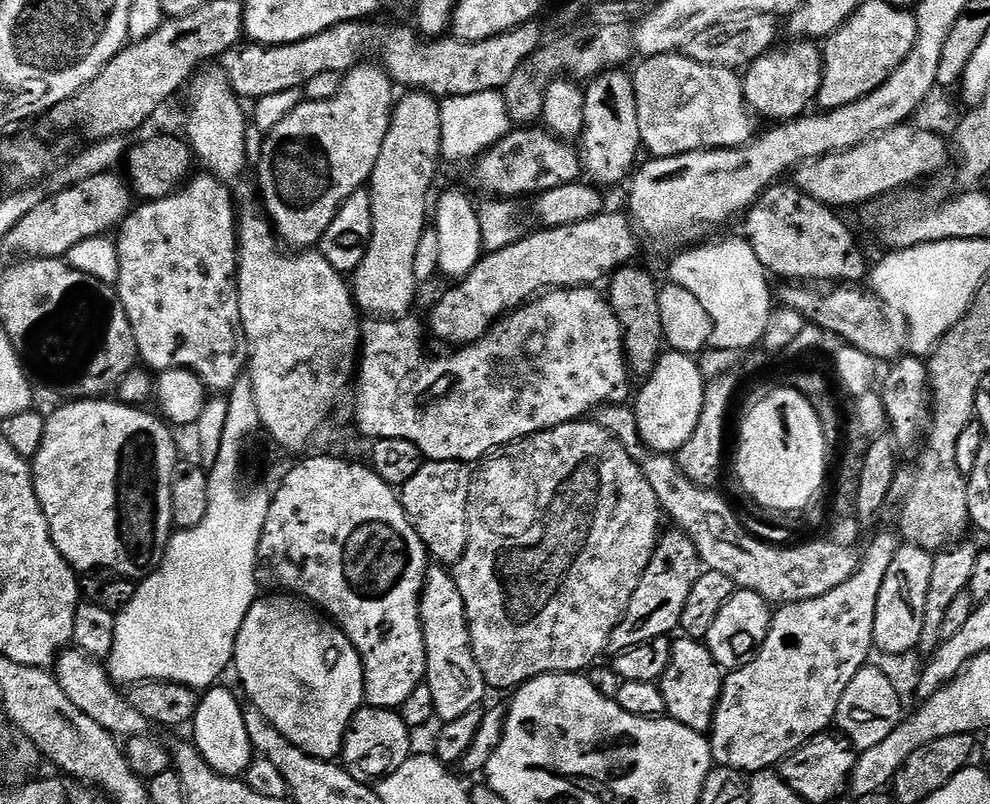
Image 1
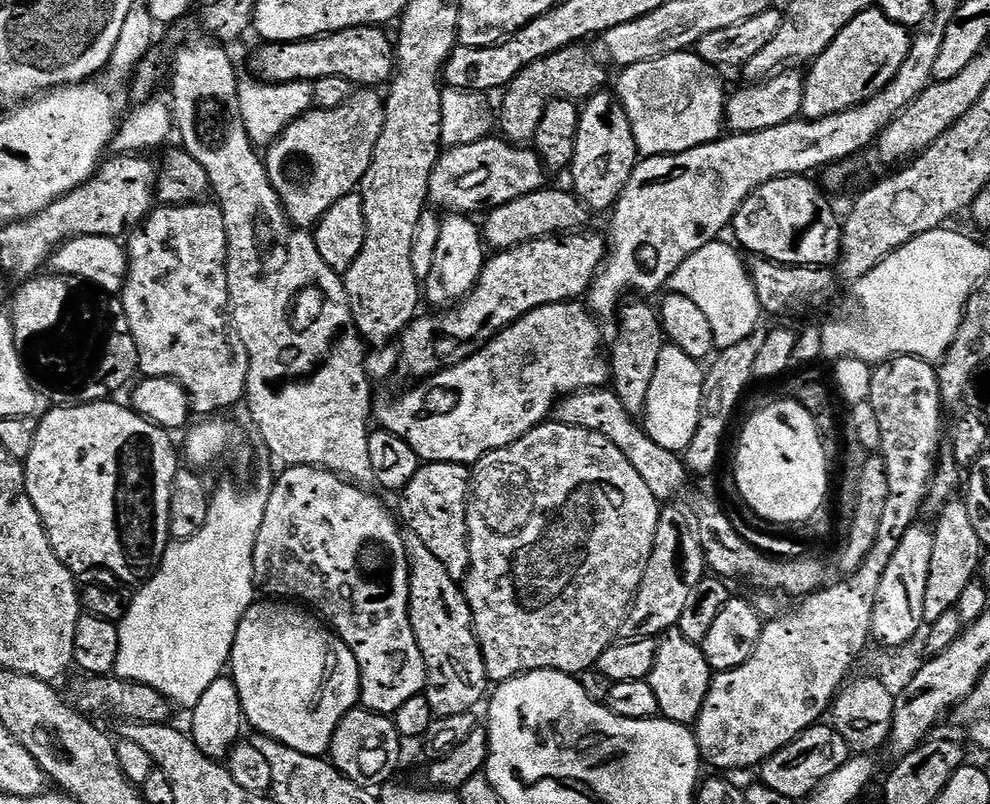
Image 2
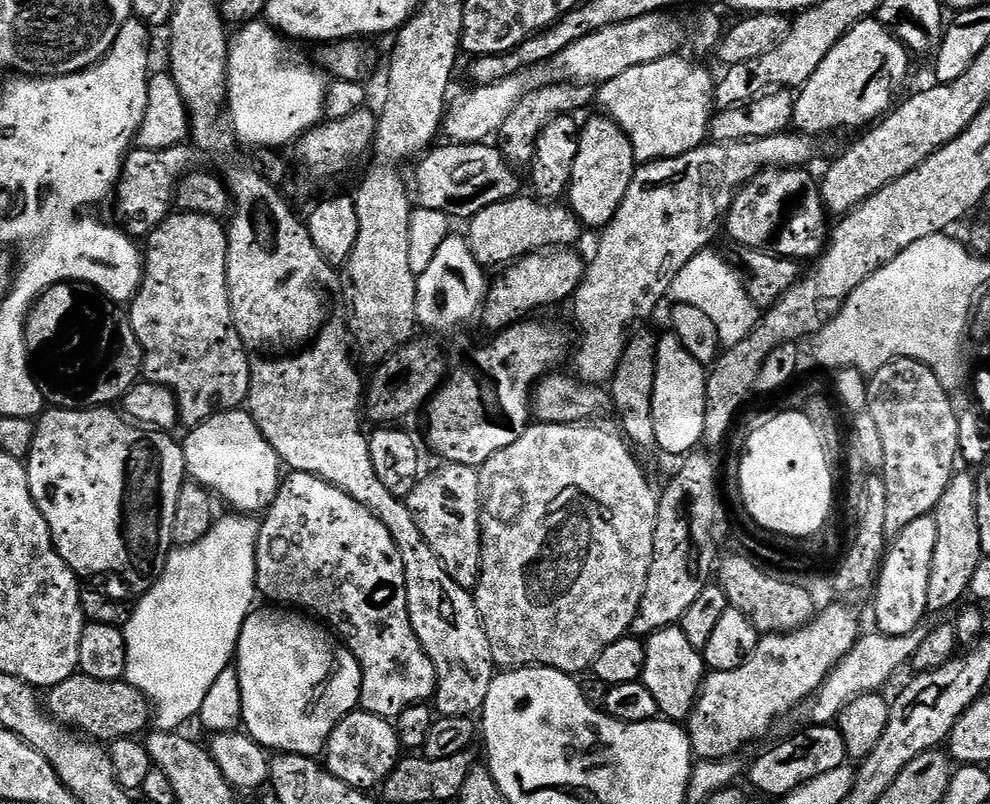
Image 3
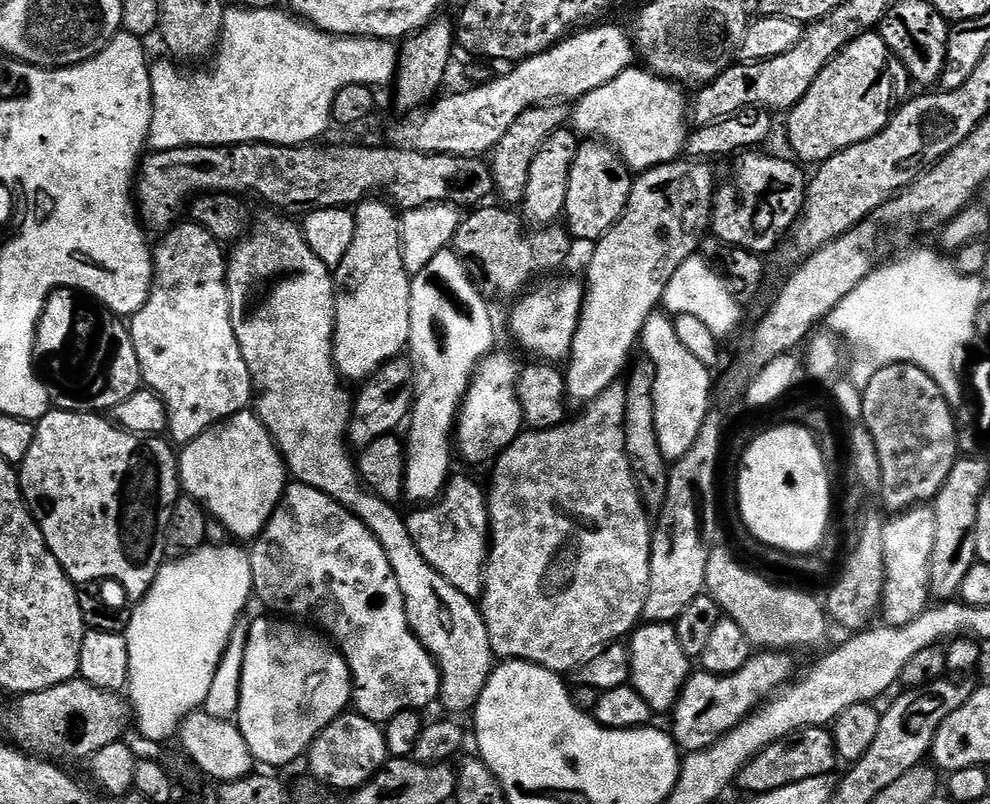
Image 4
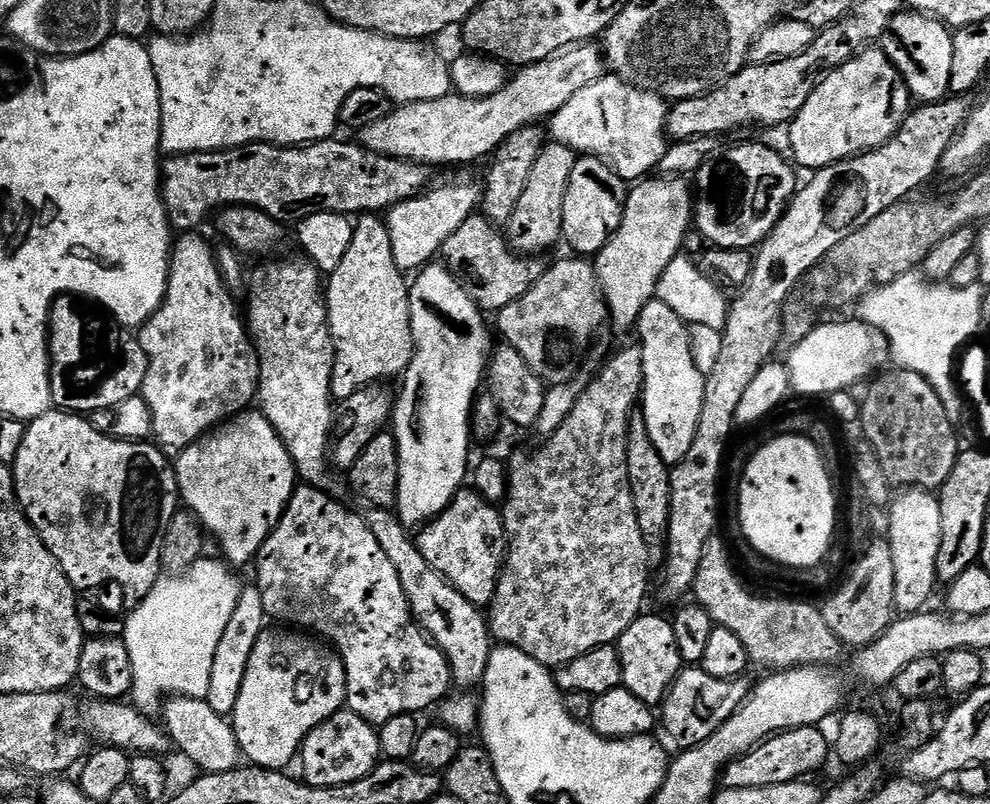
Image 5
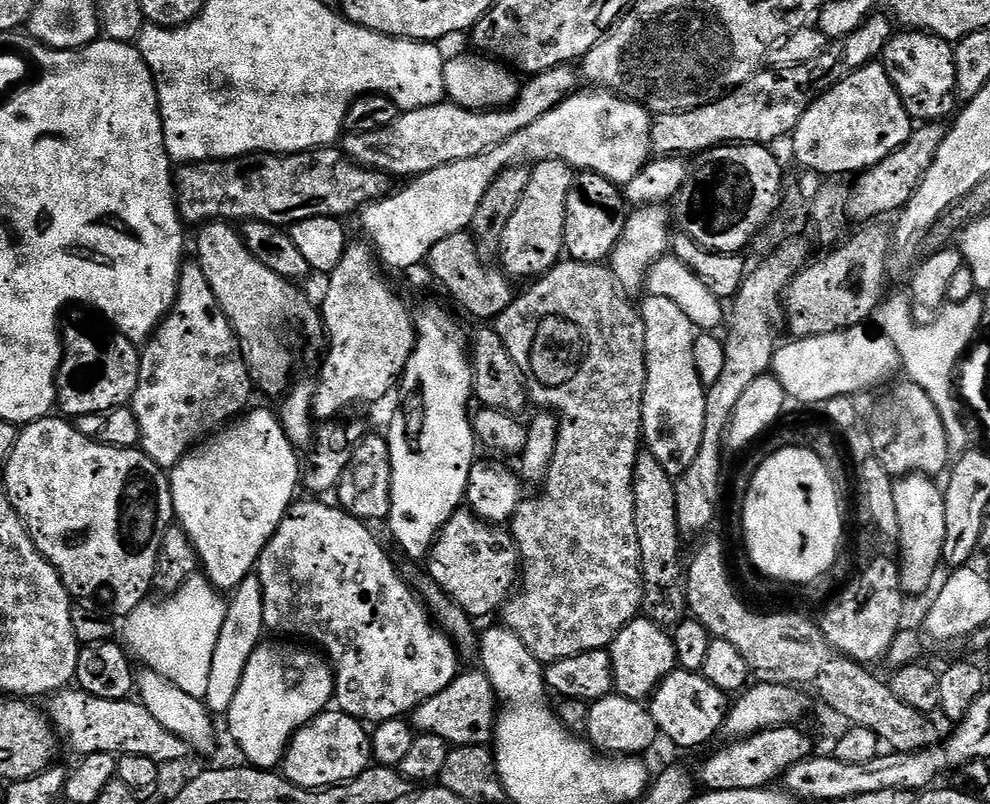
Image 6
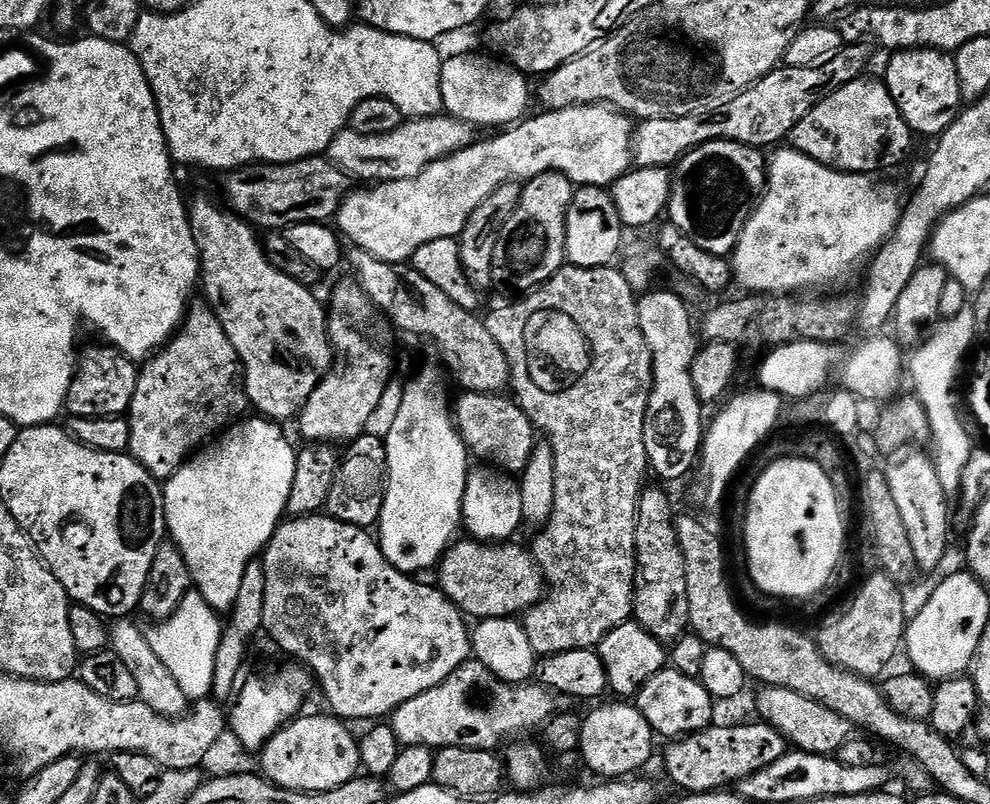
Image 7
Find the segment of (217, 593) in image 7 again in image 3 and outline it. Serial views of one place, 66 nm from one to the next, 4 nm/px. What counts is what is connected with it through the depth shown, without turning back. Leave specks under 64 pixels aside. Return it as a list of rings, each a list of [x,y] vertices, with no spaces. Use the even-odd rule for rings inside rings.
[[[215,412],[187,434],[182,440],[184,466],[195,483],[219,499],[221,496],[232,507],[229,509],[237,513],[260,514],[267,509],[280,488],[282,465],[262,430],[258,430],[251,412]]]

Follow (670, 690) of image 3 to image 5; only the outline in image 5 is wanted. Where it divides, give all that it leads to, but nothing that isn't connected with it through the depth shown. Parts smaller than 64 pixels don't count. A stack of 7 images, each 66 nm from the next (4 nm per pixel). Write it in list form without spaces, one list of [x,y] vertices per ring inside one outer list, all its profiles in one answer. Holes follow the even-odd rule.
[[[641,614],[620,635],[618,641],[620,661],[622,662],[623,688],[630,690],[634,698],[653,706],[664,703],[664,696],[685,667],[682,654],[678,654],[678,641],[674,639],[674,626],[671,619],[664,616]]]

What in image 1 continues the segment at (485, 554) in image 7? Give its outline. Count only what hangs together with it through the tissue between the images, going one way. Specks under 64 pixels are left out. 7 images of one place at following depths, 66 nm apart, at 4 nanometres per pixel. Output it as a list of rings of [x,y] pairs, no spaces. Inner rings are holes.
[[[428,460],[399,489],[400,505],[406,510],[418,538],[437,565],[455,566],[468,541],[468,491],[473,469],[462,460]]]

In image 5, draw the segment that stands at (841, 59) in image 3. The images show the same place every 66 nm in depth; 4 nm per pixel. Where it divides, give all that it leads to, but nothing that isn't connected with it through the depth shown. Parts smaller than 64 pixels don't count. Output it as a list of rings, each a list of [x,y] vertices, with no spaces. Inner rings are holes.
[[[869,46],[854,58],[850,58],[850,62],[846,62],[828,73],[816,85],[810,98],[806,98],[806,106],[802,106],[802,110],[798,110],[798,114],[787,125],[788,144],[792,147],[793,157],[791,156],[791,159],[801,169],[804,167],[819,170],[848,160],[852,156],[861,156],[863,152],[874,150],[890,138],[894,138],[894,134],[908,117],[909,111],[910,97],[903,78],[879,46]]]

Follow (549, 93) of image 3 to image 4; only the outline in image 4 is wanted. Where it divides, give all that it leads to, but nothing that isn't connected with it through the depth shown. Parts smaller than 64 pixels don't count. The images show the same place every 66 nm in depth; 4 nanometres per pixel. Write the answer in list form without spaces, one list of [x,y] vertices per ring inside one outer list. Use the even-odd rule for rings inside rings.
[[[556,102],[551,106],[526,110],[526,114],[520,114],[514,126],[510,126],[506,134],[502,134],[502,142],[498,142],[490,153],[490,167],[495,195],[500,195],[505,200],[501,200],[505,205],[516,206],[523,201],[526,182],[530,182],[530,165],[534,163],[538,150],[542,150],[542,142],[546,142],[546,138],[550,138],[554,130],[565,127],[571,119],[572,108]]]

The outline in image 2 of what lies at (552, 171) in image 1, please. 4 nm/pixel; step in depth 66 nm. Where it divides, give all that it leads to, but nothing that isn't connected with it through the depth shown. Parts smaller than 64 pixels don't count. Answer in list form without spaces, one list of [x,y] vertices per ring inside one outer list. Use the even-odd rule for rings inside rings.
[[[489,134],[480,141],[441,151],[430,174],[428,198],[437,209],[446,208],[450,214],[484,214],[545,187],[544,175],[544,162],[531,147],[510,144],[499,135]]]

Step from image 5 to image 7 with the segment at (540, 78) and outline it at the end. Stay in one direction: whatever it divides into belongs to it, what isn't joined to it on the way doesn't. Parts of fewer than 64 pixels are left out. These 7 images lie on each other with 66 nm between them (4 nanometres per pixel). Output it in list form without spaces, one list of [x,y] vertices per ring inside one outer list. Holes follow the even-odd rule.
[[[447,114],[439,116],[431,116],[430,118],[422,118],[421,120],[409,119],[407,122],[398,126],[398,130],[394,130],[390,134],[366,134],[360,136],[351,130],[345,130],[338,133],[334,138],[334,142],[330,142],[326,153],[329,160],[336,164],[350,178],[356,176],[360,182],[387,182],[389,180],[405,180],[406,178],[414,178],[418,174],[422,174],[422,170],[427,164],[433,164],[436,160],[441,160],[447,156],[452,156],[456,152],[461,152],[463,148],[469,148],[474,143],[474,128],[465,121],[460,121],[456,117]]]

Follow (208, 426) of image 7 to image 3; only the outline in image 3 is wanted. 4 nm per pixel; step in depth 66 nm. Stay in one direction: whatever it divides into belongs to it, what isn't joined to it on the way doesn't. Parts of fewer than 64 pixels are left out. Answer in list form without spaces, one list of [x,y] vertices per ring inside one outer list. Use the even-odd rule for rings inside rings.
[[[176,210],[148,235],[146,244],[148,249],[145,247],[142,252],[144,276],[127,309],[128,321],[144,351],[142,376],[149,384],[169,388],[176,395],[176,405],[180,408],[179,423],[188,424],[189,429],[197,428],[215,412],[239,409],[247,401],[250,386],[252,366],[248,362],[248,349],[232,321],[226,270],[228,233],[221,221]]]

